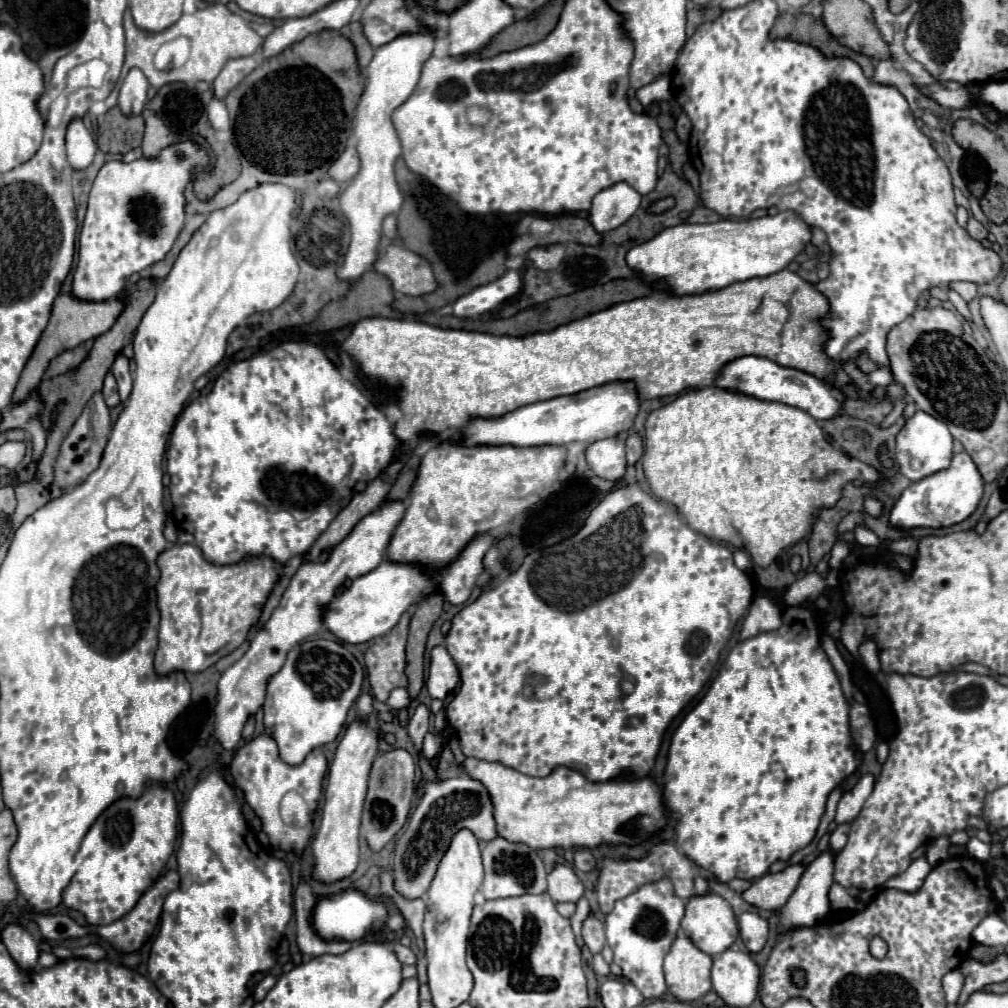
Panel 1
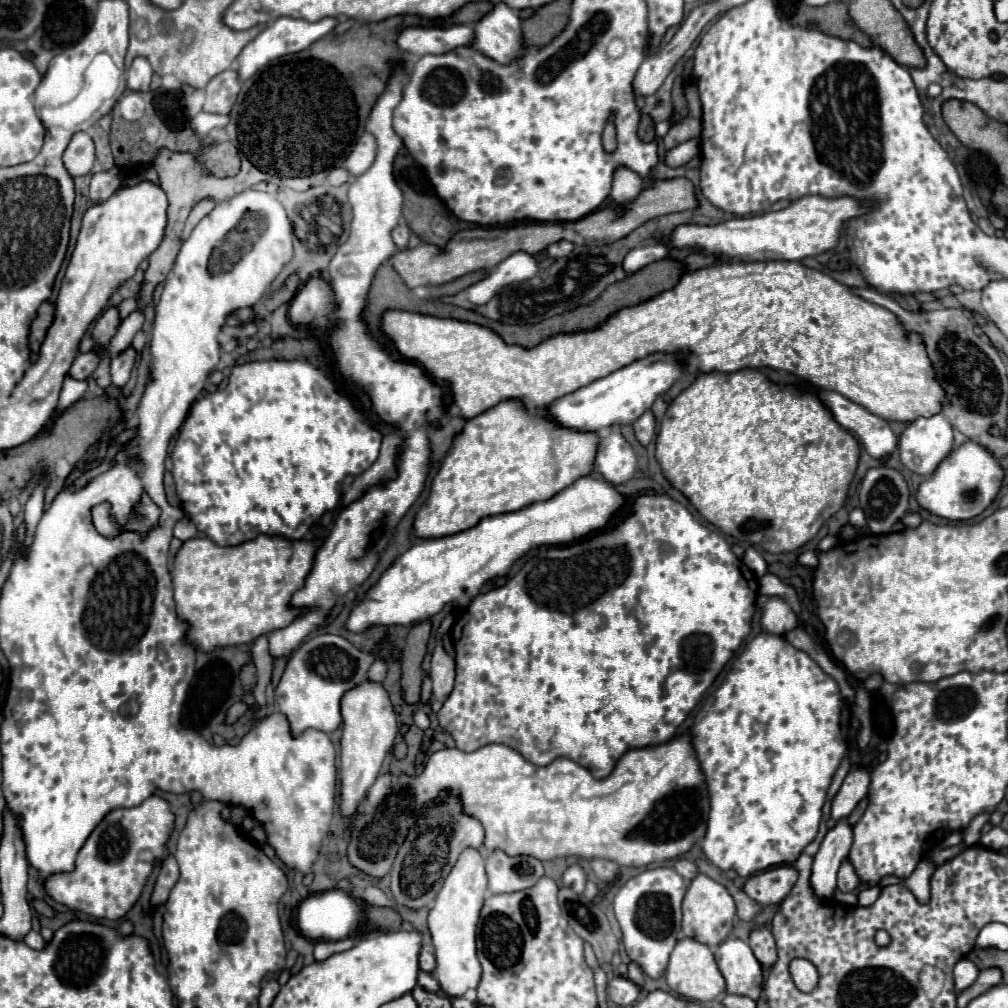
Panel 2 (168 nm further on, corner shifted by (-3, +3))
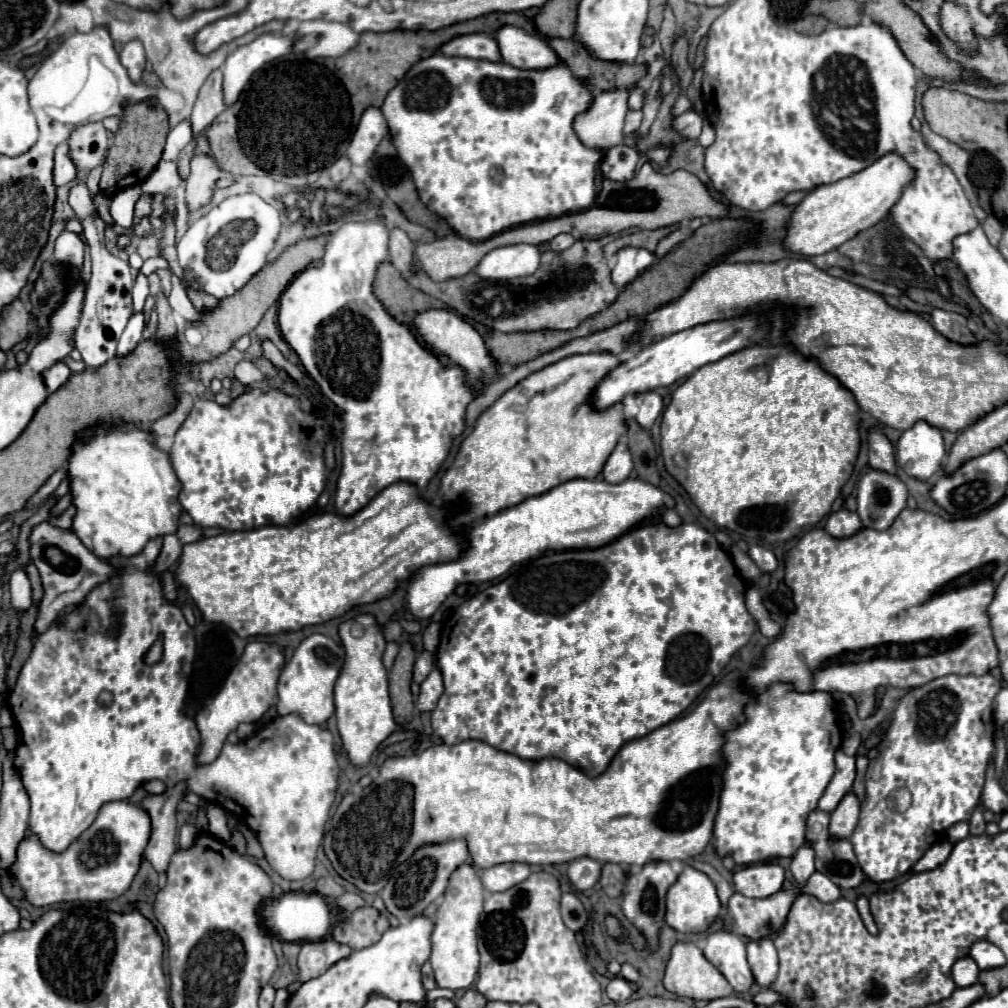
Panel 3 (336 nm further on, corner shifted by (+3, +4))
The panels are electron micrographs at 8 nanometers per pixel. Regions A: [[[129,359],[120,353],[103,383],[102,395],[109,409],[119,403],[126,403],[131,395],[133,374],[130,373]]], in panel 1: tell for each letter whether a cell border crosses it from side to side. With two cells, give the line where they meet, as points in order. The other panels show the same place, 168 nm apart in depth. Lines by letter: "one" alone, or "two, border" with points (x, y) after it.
A: two, border (111, 371), (116, 383), (118, 396), (122, 401)

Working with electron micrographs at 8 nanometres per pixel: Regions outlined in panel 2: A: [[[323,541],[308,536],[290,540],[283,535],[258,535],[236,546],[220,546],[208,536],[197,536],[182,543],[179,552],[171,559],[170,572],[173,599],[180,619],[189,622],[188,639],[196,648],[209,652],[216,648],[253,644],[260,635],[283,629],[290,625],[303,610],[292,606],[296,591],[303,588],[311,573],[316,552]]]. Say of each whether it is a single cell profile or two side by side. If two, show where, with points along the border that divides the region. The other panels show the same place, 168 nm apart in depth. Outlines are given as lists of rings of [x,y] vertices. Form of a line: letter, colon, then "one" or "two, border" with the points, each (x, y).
A: one

